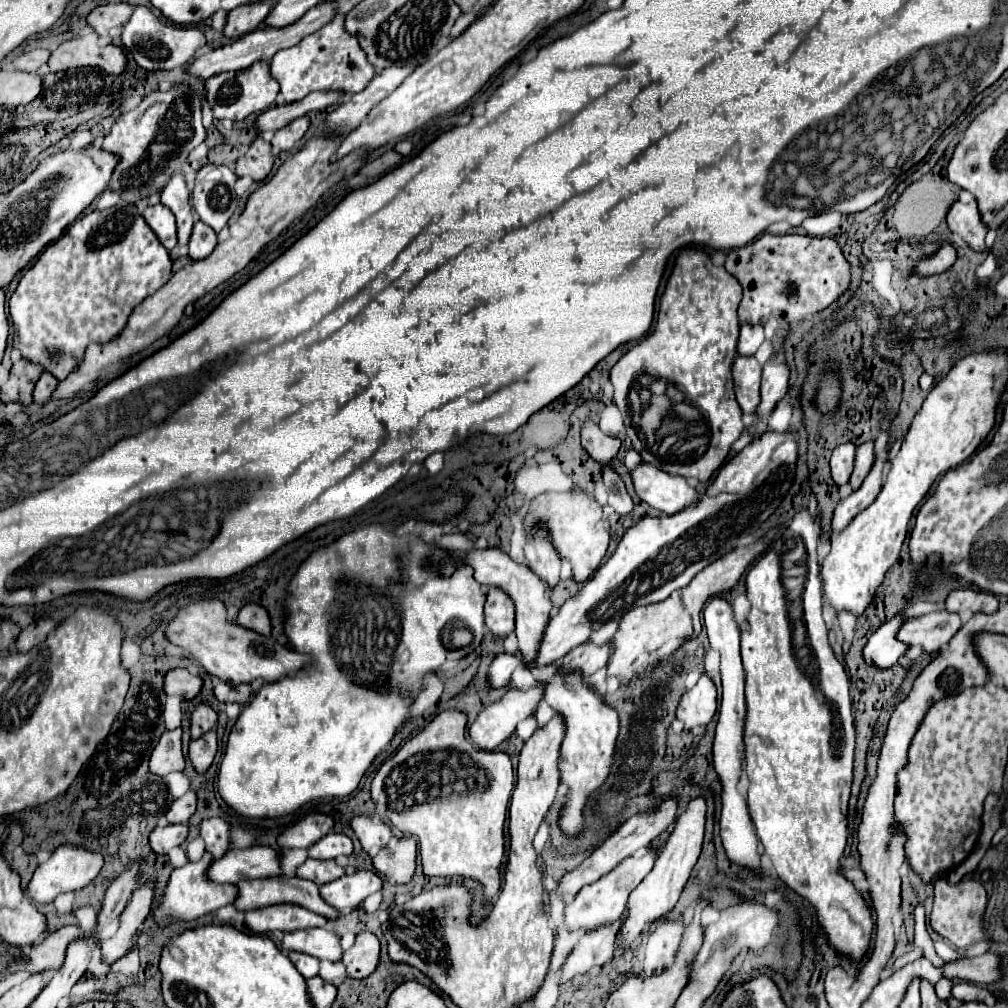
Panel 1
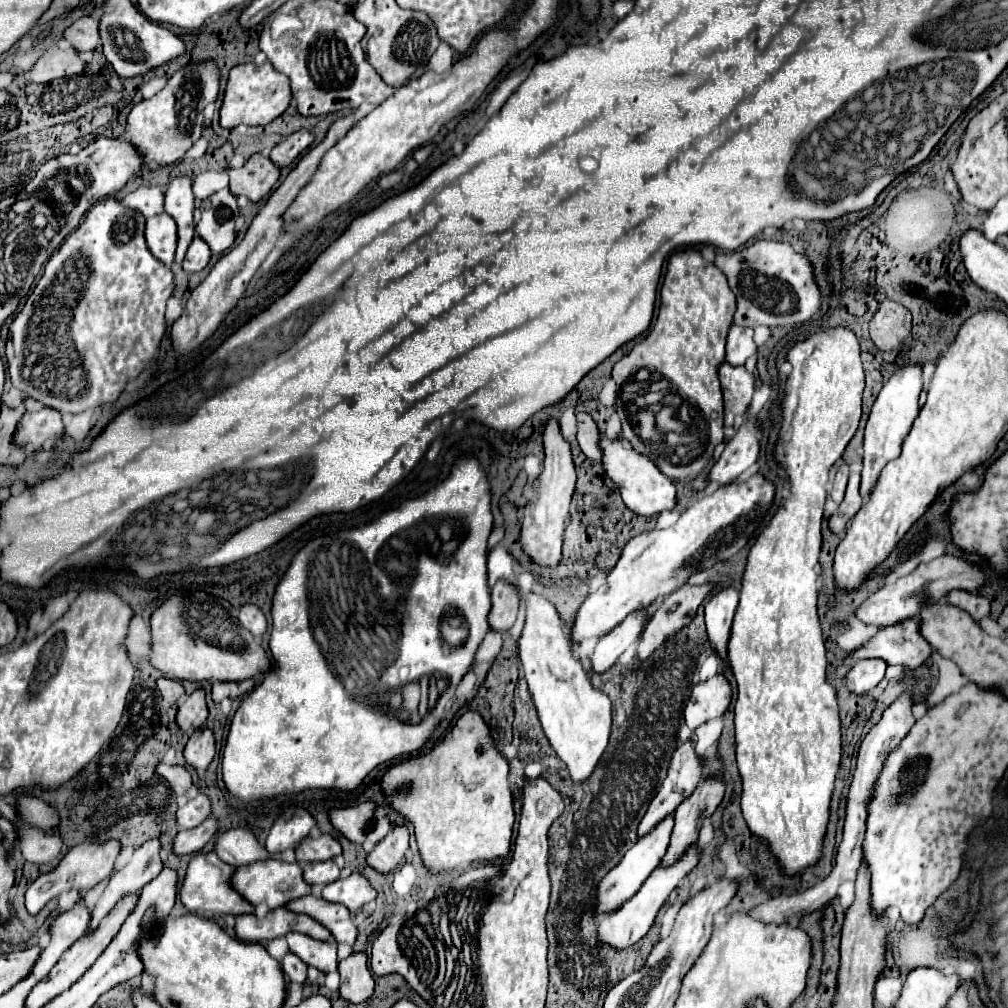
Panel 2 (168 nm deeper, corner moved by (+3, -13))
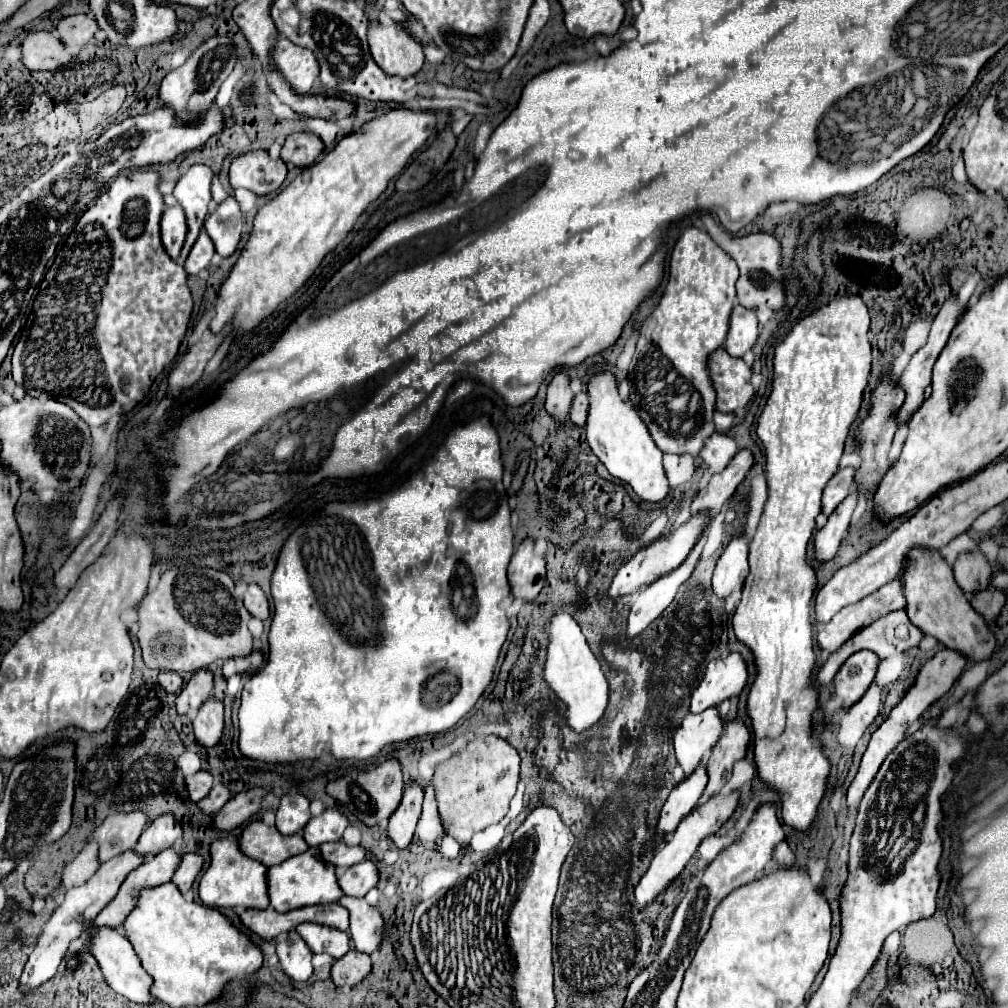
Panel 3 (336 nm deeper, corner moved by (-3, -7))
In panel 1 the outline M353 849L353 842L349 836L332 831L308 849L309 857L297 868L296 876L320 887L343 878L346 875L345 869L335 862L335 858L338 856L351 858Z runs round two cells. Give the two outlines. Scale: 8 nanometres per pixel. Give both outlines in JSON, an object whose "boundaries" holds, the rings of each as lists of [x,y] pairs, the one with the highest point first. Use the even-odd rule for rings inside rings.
{"boundaries":[[[[331,833],[315,842],[315,845],[308,849],[309,857],[319,861],[336,860],[338,856],[348,856],[351,858],[353,853],[353,842],[344,833]]],[[[307,858],[307,861],[297,868],[296,876],[321,887],[323,884],[333,882],[333,880],[343,878],[346,875],[345,869],[335,861],[319,861],[314,860],[314,858]]]]}

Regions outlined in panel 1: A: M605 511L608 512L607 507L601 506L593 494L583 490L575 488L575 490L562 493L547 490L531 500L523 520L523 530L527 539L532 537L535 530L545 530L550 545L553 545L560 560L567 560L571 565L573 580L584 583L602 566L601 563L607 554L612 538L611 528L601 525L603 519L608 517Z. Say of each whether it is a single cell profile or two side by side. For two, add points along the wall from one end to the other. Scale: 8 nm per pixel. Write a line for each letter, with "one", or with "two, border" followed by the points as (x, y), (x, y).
A: one

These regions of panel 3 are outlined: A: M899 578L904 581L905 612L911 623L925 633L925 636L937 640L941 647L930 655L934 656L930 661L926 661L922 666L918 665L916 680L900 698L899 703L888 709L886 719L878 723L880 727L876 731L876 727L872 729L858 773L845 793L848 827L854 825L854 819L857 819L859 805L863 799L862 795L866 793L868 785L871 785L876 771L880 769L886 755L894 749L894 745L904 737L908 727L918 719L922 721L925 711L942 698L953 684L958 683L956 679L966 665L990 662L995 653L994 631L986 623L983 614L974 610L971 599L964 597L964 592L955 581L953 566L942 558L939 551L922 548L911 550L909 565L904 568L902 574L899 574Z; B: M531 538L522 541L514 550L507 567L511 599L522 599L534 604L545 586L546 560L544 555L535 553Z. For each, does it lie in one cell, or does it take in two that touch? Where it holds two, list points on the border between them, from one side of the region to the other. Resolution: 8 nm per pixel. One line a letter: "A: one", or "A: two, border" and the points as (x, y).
A: two, border (941, 647), (956, 649), (970, 663)
B: one

